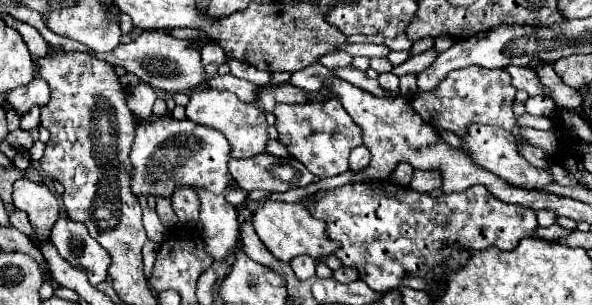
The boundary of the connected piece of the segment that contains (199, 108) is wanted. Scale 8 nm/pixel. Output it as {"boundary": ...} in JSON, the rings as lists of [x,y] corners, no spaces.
{"boundary":[[[217,89],[195,91],[195,93],[191,93],[191,101],[185,107],[185,111],[187,111],[187,119],[191,119],[193,123],[209,125],[209,127],[221,131],[227,137],[227,141],[231,143],[233,157],[253,157],[253,155],[265,153],[265,145],[269,141],[265,115],[259,113],[259,109],[255,105],[239,101],[233,93],[217,91]]]}

